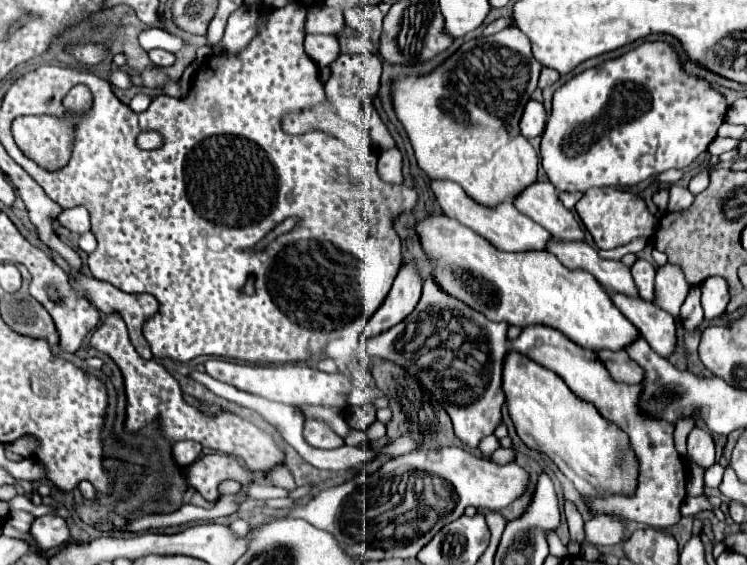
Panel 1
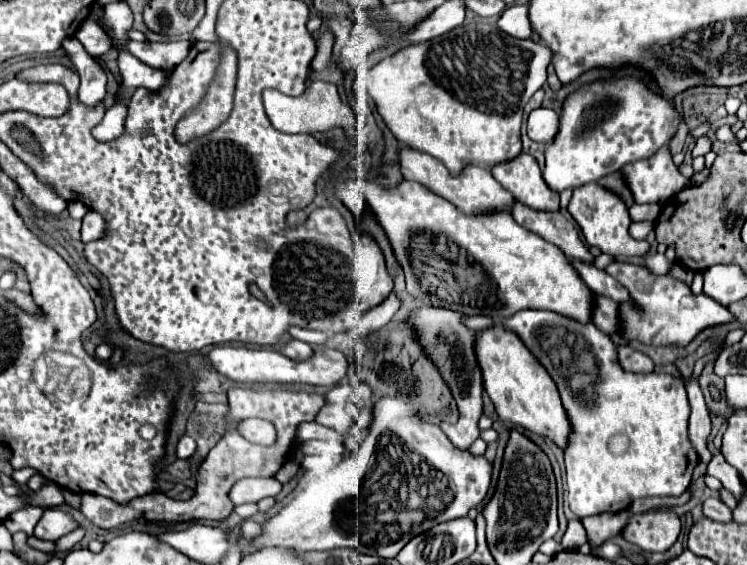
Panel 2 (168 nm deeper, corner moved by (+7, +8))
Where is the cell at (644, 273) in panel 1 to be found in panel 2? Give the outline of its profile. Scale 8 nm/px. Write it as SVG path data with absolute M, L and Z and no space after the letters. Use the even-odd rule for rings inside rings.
M614 262L606 268L606 272L616 278L620 284L624 284L630 290L630 296L640 306L640 310L634 308L622 308L622 318L626 318L626 338L624 340L640 340L654 346L684 346L688 344L700 330L716 324L730 322L730 312L714 302L712 298L698 294L694 296L690 292L690 286L686 286L680 280L658 276L650 272L646 266L630 264L630 262Z

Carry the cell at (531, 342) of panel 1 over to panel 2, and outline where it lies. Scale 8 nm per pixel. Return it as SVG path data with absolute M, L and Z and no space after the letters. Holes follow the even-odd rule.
M522 310L506 318L502 324L510 332L518 334L526 348L544 364L560 390L570 422L574 424L574 436L570 436L570 448L566 448L566 482L568 504L578 518L608 510L626 510L634 500L646 496L678 496L690 486L698 454L694 452L686 432L690 406L682 378L656 372L624 372L614 356L614 342L610 336L598 332L594 324L578 324L576 320L558 316L556 312ZM616 438L620 438L622 444L614 444L614 450L610 450L610 442Z

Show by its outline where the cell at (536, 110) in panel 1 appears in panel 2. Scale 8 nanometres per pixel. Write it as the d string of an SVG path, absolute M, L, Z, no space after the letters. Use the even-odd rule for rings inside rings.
M534 108L528 114L526 130L528 136L536 142L548 142L554 138L554 132L558 128L558 114L550 108Z

